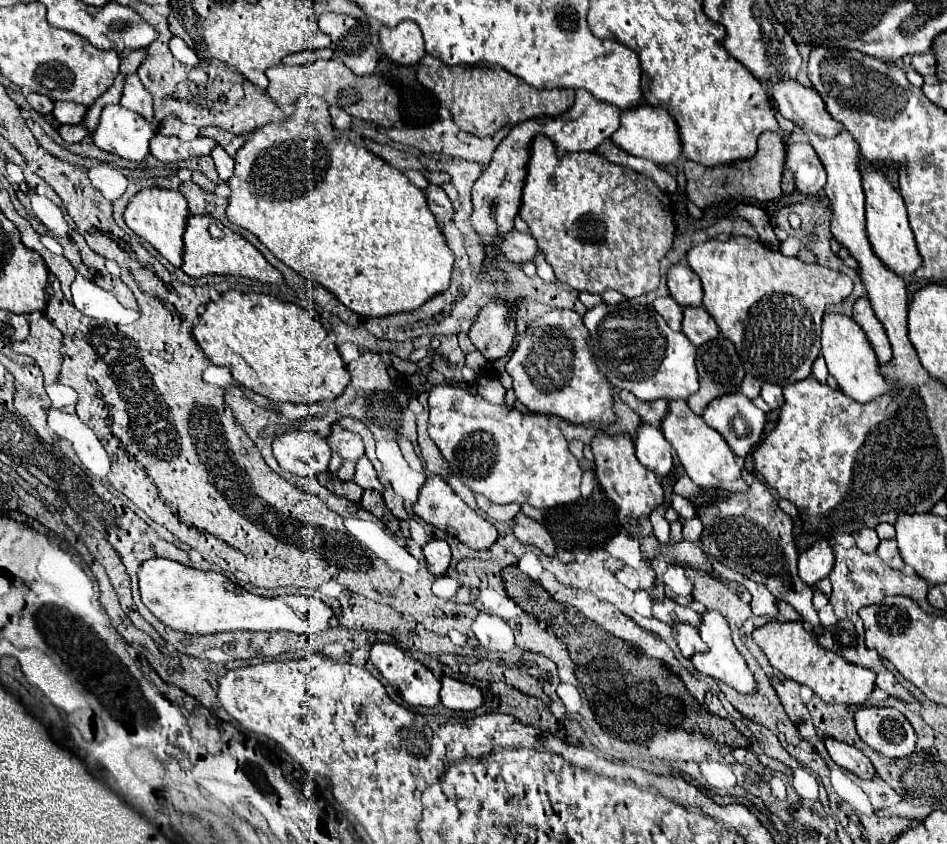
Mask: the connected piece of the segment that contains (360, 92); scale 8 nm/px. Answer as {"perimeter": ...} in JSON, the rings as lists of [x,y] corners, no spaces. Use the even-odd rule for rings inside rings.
{"perimeter":[[[316,60],[308,66],[286,66],[278,64],[266,70],[266,76],[270,80],[268,84],[268,96],[284,108],[286,104],[296,104],[296,100],[304,94],[316,94],[324,98],[330,106],[340,106],[346,110],[352,118],[368,120],[382,128],[392,128],[400,120],[400,98],[396,90],[378,74],[370,76],[356,76],[352,70],[348,70],[342,62],[332,60]]]}

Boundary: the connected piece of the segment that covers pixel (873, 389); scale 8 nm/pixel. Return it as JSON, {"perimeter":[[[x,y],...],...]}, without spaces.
{"perimeter":[[[828,312],[822,322],[822,356],[830,374],[836,378],[838,388],[856,402],[870,402],[888,392],[890,384],[878,372],[878,360],[864,330],[848,316]]]}

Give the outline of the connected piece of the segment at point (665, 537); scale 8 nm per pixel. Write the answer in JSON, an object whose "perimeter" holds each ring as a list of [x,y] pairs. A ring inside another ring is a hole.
{"perimeter":[[[662,502],[660,506],[656,506],[656,510],[652,512],[652,518],[650,518],[650,522],[654,526],[654,536],[660,542],[660,546],[666,546],[670,542],[670,524],[664,518],[666,508],[668,508],[668,504]]]}

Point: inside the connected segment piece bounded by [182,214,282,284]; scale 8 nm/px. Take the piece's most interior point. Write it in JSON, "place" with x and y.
{"place":[231,254]}

